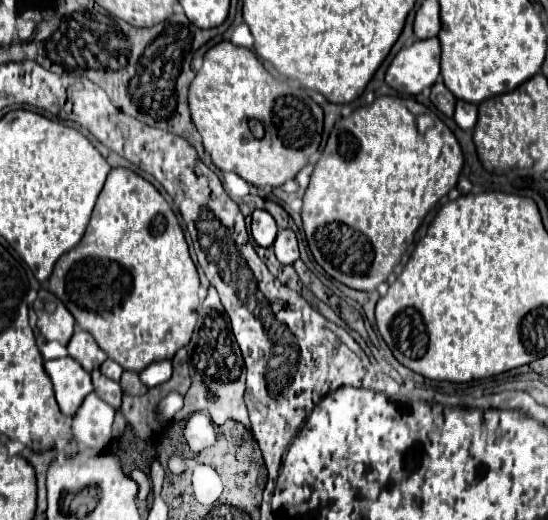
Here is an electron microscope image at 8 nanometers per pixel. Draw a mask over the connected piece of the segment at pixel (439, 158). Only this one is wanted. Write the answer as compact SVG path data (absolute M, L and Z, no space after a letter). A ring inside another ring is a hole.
M380 96L370 106L362 106L350 116L340 118L326 140L304 192L302 222L316 262L326 274L354 290L376 290L376 286L390 276L392 268L412 244L422 218L458 182L464 162L462 150L454 134L438 120L438 116L420 105L408 98ZM420 112L434 118L434 126L424 134L416 128L416 116Z

